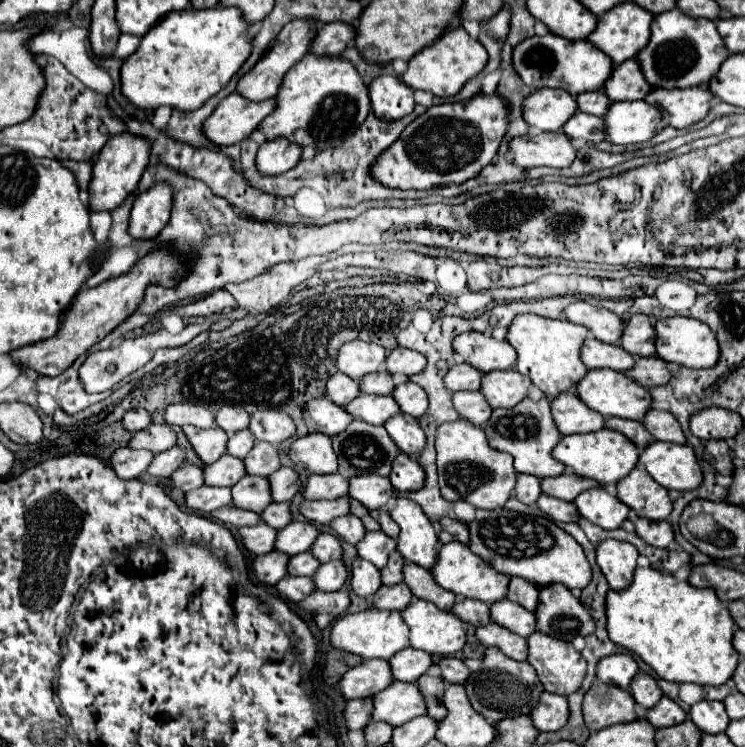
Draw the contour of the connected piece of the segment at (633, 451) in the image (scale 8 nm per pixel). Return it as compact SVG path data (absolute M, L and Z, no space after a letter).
M604 427L594 433L574 433L574 435L562 437L562 441L556 445L552 455L580 477L594 479L602 485L616 485L620 479L624 479L636 467L640 453L638 453L636 445L632 445L632 441L628 441L628 437L624 437L622 433L616 433L614 429Z

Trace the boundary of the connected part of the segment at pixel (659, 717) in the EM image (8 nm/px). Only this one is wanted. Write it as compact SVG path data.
M662 697L660 705L646 711L646 719L658 729L658 727L670 727L676 723L682 723L686 719L686 711L672 701L670 697Z

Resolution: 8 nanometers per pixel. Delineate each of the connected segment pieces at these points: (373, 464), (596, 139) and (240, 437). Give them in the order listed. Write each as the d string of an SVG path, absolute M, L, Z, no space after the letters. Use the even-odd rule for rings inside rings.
M352 421L352 425L334 437L334 451L338 455L340 473L344 477L356 477L356 475L368 475L376 473L382 477L388 477L392 471L392 461L398 457L400 449L396 449L396 443L392 437L388 437L388 431L384 427L368 425L366 421Z
M576 111L560 129L564 135L568 135L572 141L576 139L584 139L588 143L600 143L604 139L602 133L602 125L604 121L600 117L594 115L586 115L582 111Z
M244 429L228 439L228 453L244 459L250 453L250 449L254 447L254 443L256 443L256 437L252 437L252 433L248 433L248 429Z

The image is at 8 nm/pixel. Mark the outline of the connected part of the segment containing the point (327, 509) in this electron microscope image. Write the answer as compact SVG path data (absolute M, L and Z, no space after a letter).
M346 495L332 501L304 501L300 511L312 523L330 523L334 517L350 513L350 497Z

